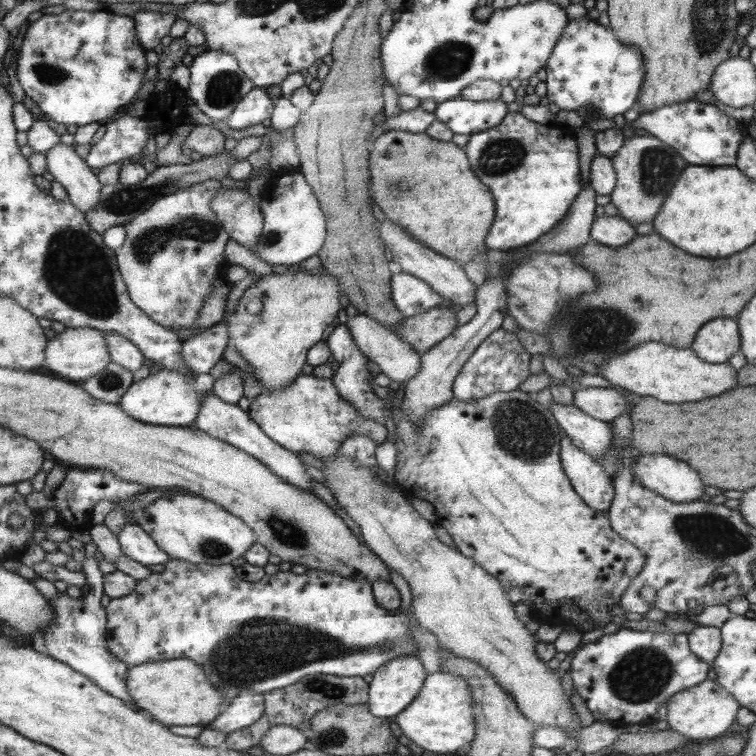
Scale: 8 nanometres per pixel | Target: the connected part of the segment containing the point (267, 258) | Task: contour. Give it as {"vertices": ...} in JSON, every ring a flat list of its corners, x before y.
{"vertices":[[299,166,272,171,259,197,261,210,264,212,264,232,256,245,255,255,260,260,286,269,295,264,300,266,304,260,324,248,325,238,328,236,325,213]]}

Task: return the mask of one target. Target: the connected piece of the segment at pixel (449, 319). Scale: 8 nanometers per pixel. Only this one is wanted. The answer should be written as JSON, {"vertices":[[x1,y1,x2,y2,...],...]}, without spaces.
{"vertices":[[440,306,407,317,394,332,416,351,424,352,445,340,458,326,456,313]]}

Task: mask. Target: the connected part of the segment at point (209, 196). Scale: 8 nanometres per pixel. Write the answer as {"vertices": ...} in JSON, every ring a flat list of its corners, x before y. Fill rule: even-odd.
{"vertices":[[208,179,191,187,178,189,168,196,156,199,148,210,123,224,126,230,125,240,116,252,118,269,122,272,126,286,129,286,129,297,151,319,176,333,180,329,194,328,202,301,208,293,212,293,216,272,224,264,224,246,231,237,218,219,217,212,213,210,213,200,218,196,220,187,220,181]]}

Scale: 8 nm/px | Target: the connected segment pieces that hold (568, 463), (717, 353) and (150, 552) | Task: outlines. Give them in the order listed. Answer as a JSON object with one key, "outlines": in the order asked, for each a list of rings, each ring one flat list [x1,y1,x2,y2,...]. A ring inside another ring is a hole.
{"outlines":[[[567,435,562,437,560,455,573,490,594,511,607,512,616,495,610,474]],[[718,318,702,326,698,338,691,345,702,359,714,364,728,363,740,348,741,334,738,334,736,322,730,318]],[[132,520,116,536,122,552,144,566,164,565,166,561,170,560,170,554,166,554,165,550,158,547,154,538]]]}

